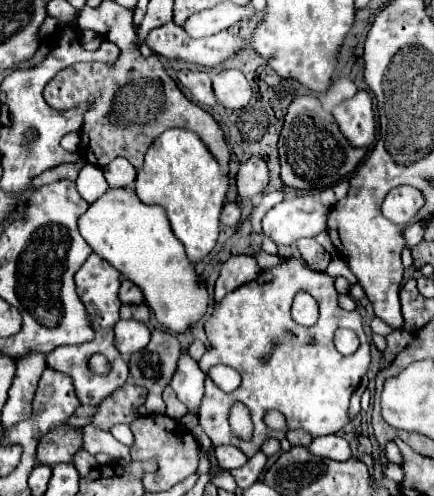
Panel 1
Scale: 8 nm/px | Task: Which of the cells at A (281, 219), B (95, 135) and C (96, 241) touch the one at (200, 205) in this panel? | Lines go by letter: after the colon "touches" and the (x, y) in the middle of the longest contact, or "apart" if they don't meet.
A: apart
B: touches (156, 138)
C: touches (166, 215)

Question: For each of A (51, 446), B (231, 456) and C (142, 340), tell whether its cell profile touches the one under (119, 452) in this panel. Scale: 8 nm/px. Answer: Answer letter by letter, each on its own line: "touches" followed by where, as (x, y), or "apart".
A: touches (82, 438)
B: apart
C: apart

